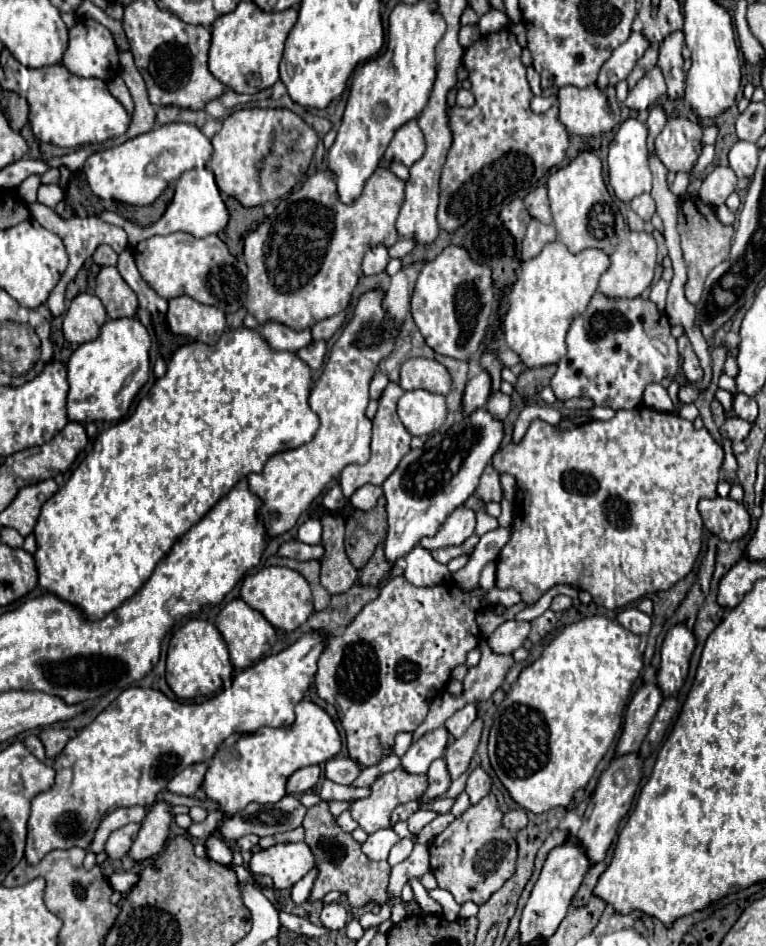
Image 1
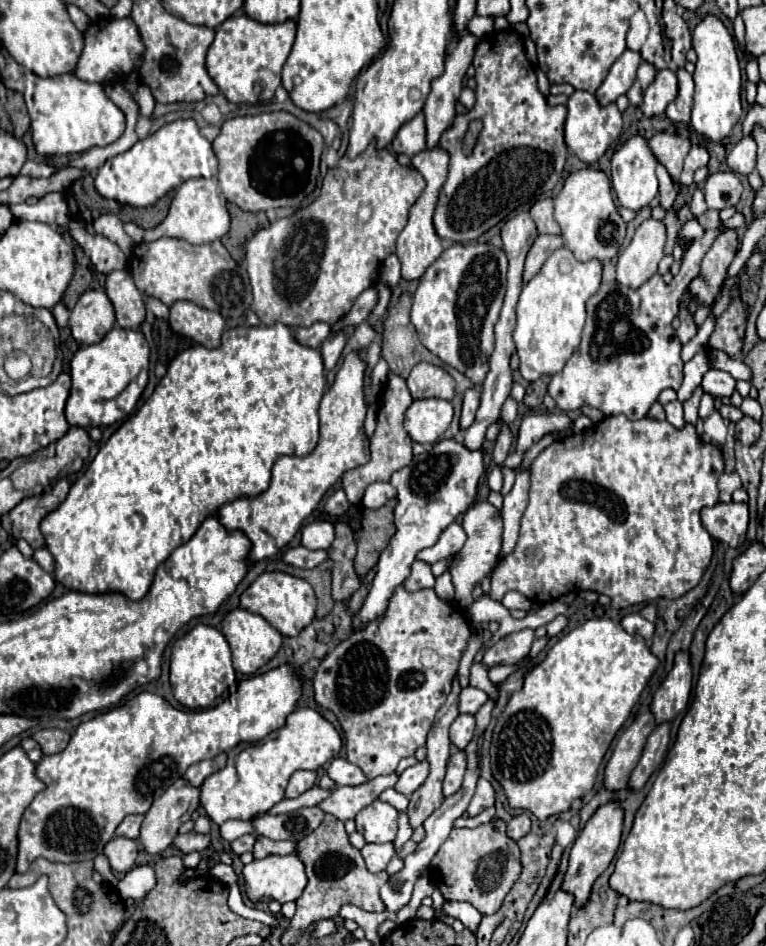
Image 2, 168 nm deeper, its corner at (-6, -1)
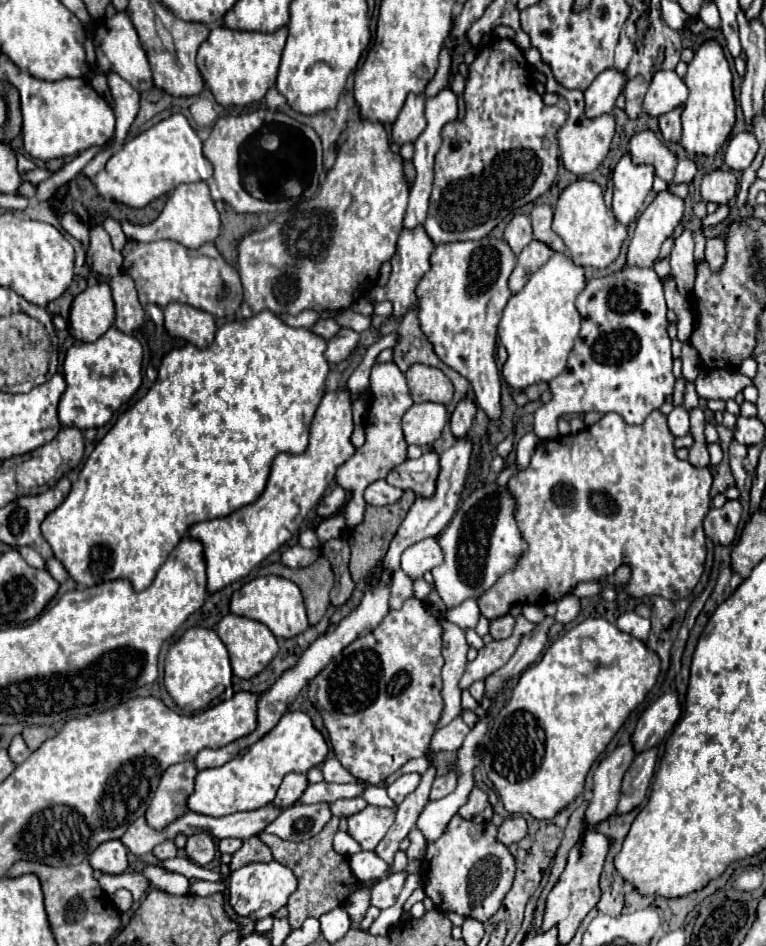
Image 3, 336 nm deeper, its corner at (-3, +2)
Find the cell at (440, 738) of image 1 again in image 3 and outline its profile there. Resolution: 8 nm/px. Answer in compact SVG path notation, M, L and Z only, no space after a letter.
M404 774L394 784L388 786L388 796L394 800L394 804L400 804L410 792L416 790L418 782L420 782L418 774Z

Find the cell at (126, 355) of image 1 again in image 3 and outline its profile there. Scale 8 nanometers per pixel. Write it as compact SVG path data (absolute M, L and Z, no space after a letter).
M112 326L96 342L70 346L62 368L66 390L58 402L60 424L80 430L98 428L110 422L114 412L138 390L142 382L142 346L134 336Z

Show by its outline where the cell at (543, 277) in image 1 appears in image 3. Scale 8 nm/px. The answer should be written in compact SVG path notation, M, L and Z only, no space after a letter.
M552 254L550 260L530 276L526 286L508 300L498 326L498 338L508 350L502 376L512 390L522 392L532 384L550 382L564 370L566 358L580 332L580 314L574 302L584 286L584 268L576 266L564 254Z

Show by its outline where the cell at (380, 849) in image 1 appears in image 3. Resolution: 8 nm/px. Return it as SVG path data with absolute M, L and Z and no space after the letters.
M358 852L350 856L350 868L358 880L378 880L386 874L388 864L380 860L374 852Z

